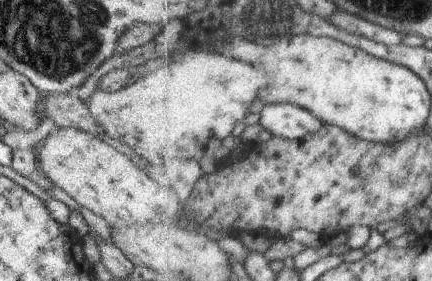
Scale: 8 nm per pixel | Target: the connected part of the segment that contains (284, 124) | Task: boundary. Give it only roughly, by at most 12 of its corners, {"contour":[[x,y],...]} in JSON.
{"contour":[[270,104],[262,126],[276,137],[304,139],[324,124],[294,104]]}

